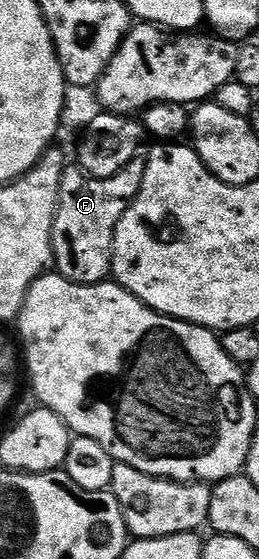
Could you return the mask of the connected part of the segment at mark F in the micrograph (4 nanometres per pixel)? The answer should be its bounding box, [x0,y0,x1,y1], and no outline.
[51,158,146,284]

